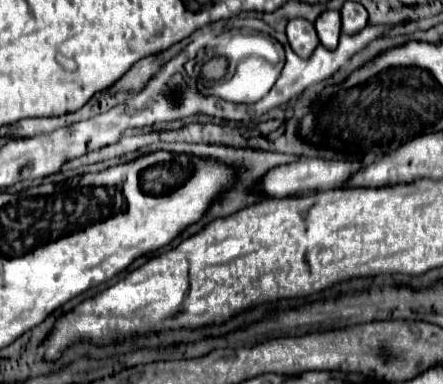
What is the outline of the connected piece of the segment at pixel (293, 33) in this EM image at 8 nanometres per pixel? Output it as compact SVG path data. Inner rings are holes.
M291 19L287 23L287 37L289 37L291 49L299 57L309 57L319 45L317 31L315 31L313 23L307 19Z

